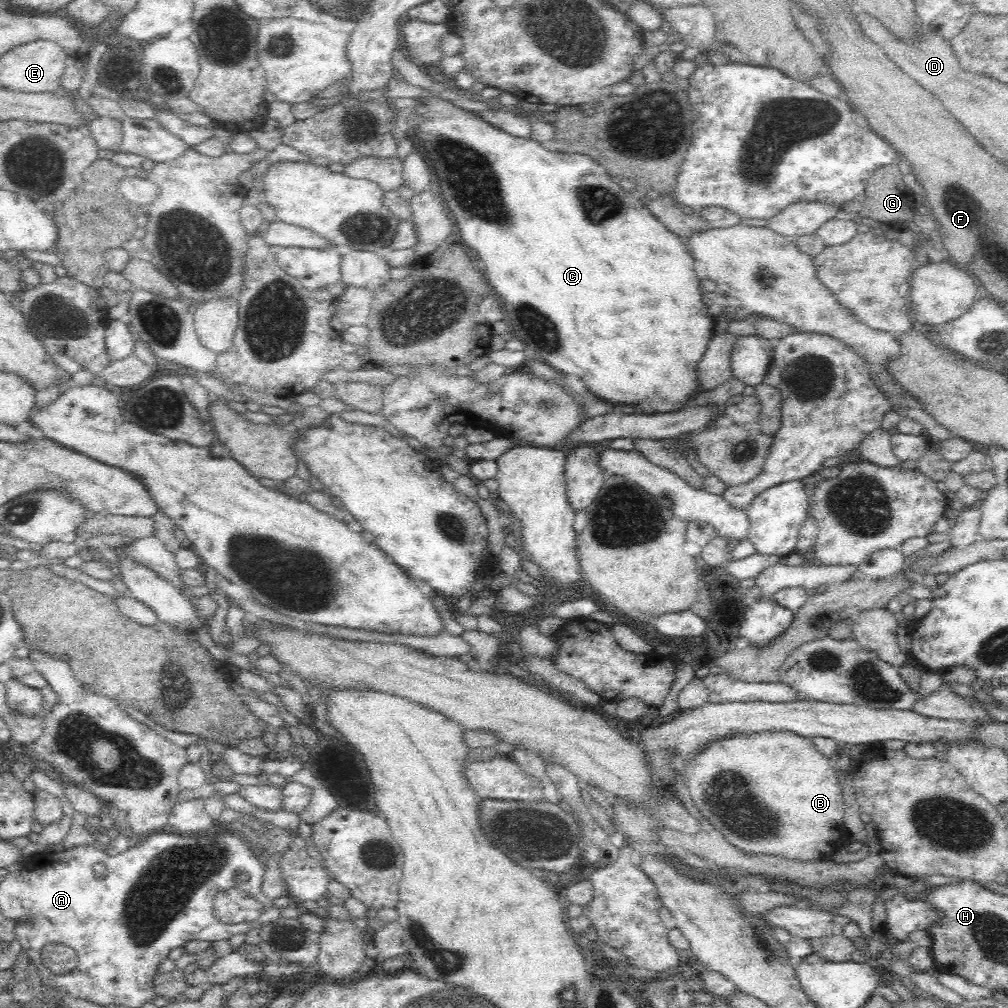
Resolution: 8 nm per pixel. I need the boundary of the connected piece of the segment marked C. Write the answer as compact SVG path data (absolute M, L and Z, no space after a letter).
M438 96L414 97L412 100L415 102L412 109L419 122L411 140L420 148L424 159L432 162L445 208L456 227L454 240L462 240L462 244L473 251L475 259L481 264L488 286L492 287L493 295L502 303L503 316L513 336L525 343L525 348L531 355L534 350L554 370L578 376L592 394L608 402L620 405L639 404L643 412L682 409L688 396L697 392L696 364L700 362L707 344L714 337L712 310L702 302L700 281L694 273L694 257L685 240L668 231L645 206L640 206L638 198L624 192L618 182L612 182L608 172L589 155L552 151L533 139L514 137L490 125L482 119L480 112L452 106L452 102Z

